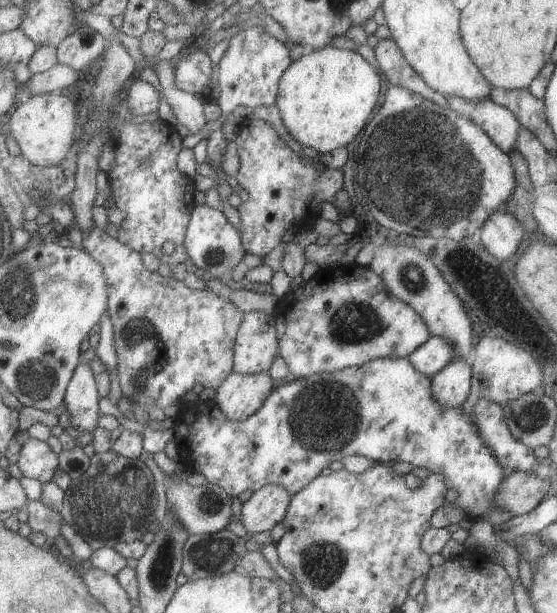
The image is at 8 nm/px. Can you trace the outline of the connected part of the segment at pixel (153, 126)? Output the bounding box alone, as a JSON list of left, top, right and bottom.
[108,113,194,265]

